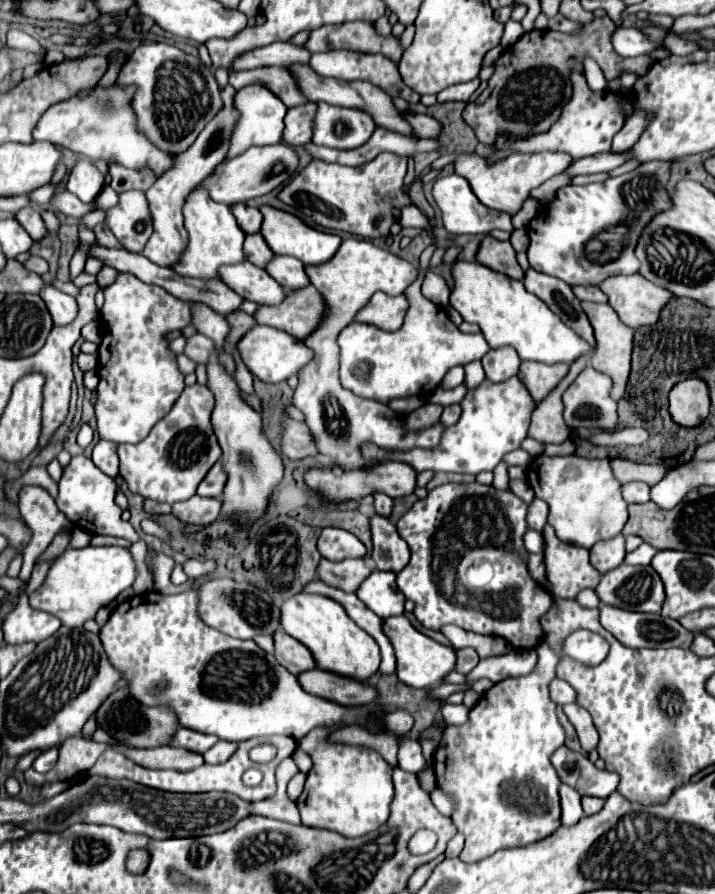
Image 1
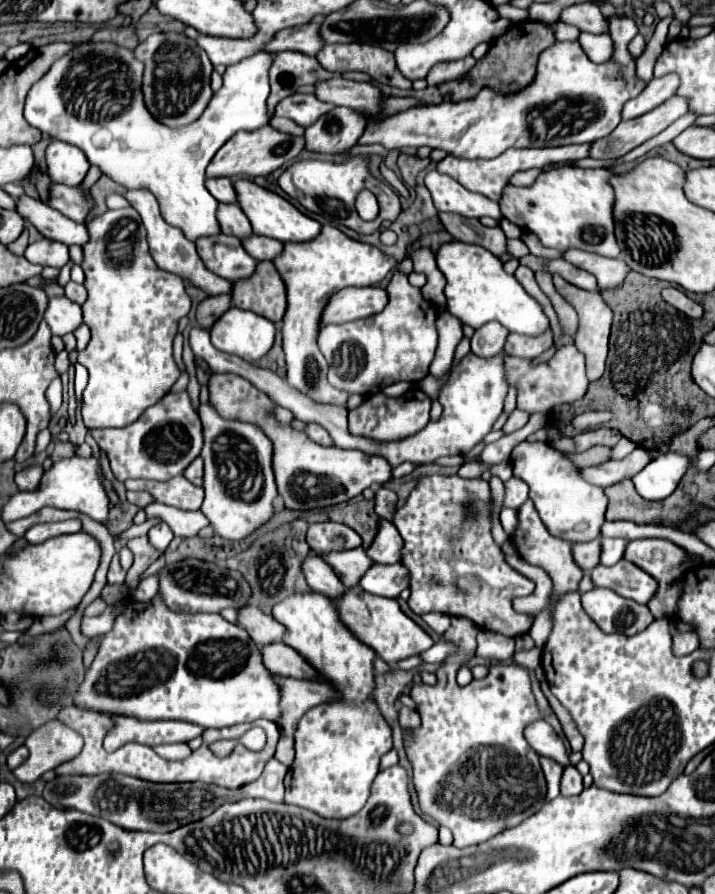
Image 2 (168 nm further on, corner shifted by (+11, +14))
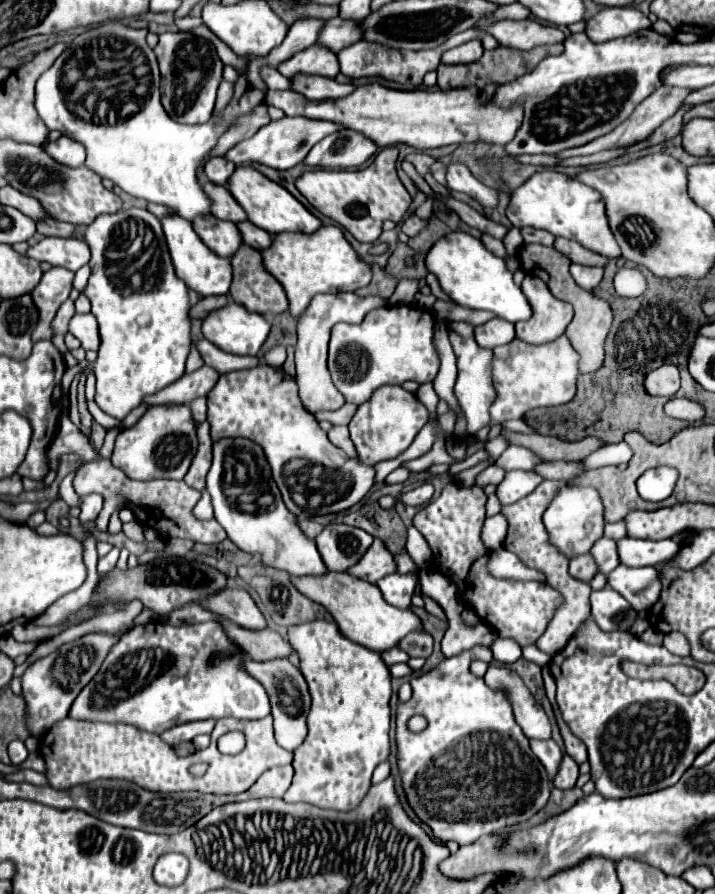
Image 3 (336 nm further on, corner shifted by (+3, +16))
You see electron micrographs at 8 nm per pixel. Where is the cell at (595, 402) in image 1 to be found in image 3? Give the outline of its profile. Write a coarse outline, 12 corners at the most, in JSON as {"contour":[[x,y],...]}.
{"contour":[[512,340],[494,350],[494,422],[576,394],[578,352]]}

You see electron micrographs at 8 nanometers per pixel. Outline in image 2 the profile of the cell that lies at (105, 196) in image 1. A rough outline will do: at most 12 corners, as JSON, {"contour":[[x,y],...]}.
{"contour":[[148,190],[124,196],[142,216],[154,262],[210,296],[232,282],[206,270],[196,244],[162,220]]}

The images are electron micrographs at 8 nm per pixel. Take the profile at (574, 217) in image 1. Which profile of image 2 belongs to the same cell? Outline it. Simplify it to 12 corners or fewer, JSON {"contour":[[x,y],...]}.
{"contour":[[610,170],[506,186],[502,216],[548,248],[618,258]]}

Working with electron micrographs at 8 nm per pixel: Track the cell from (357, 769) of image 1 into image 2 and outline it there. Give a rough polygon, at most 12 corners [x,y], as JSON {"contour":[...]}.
{"contour":[[322,594],[274,606],[284,644],[338,692],[296,726],[286,804],[362,810],[392,732],[374,650]]}

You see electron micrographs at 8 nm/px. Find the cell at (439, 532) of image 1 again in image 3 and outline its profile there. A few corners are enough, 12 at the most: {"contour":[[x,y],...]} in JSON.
{"contour":[[444,486],[414,526],[462,602],[520,646],[562,598],[494,578],[480,540],[484,488]]}

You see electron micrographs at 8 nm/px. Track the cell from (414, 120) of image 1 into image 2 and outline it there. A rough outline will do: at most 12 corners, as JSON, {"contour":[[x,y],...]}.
{"contour":[[334,76],[314,96],[334,106],[376,114],[382,92],[370,82]]}

